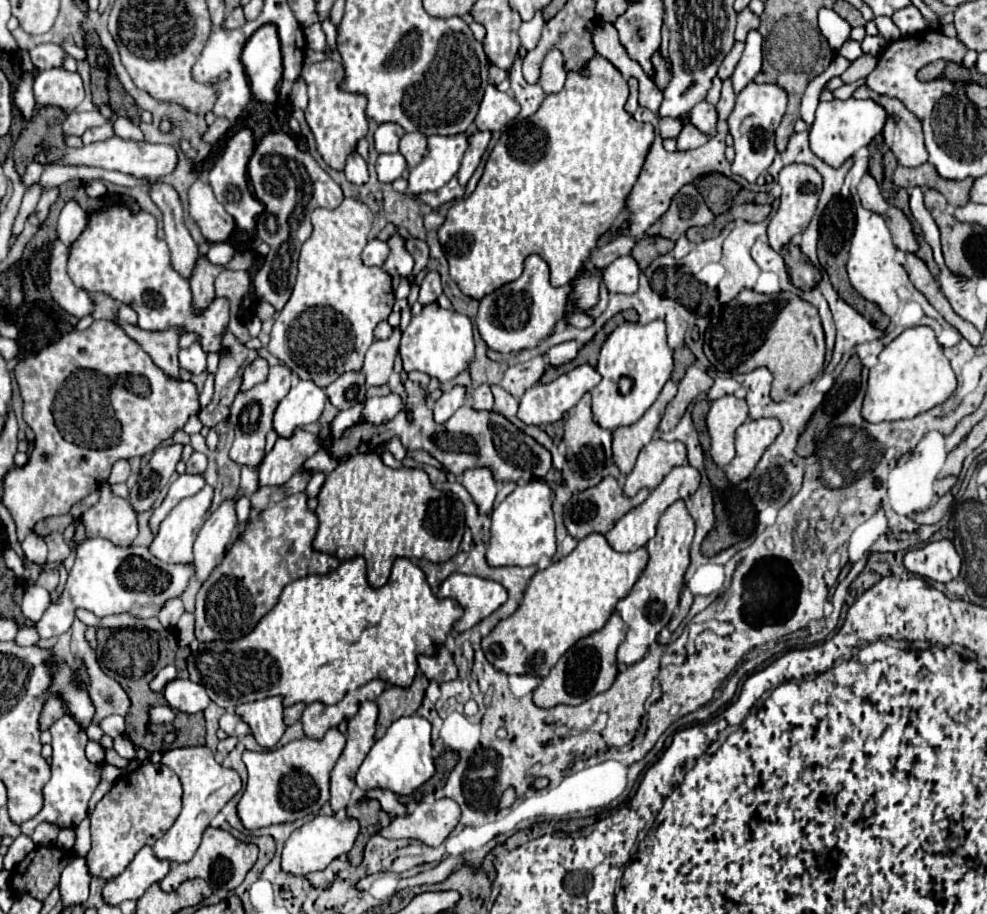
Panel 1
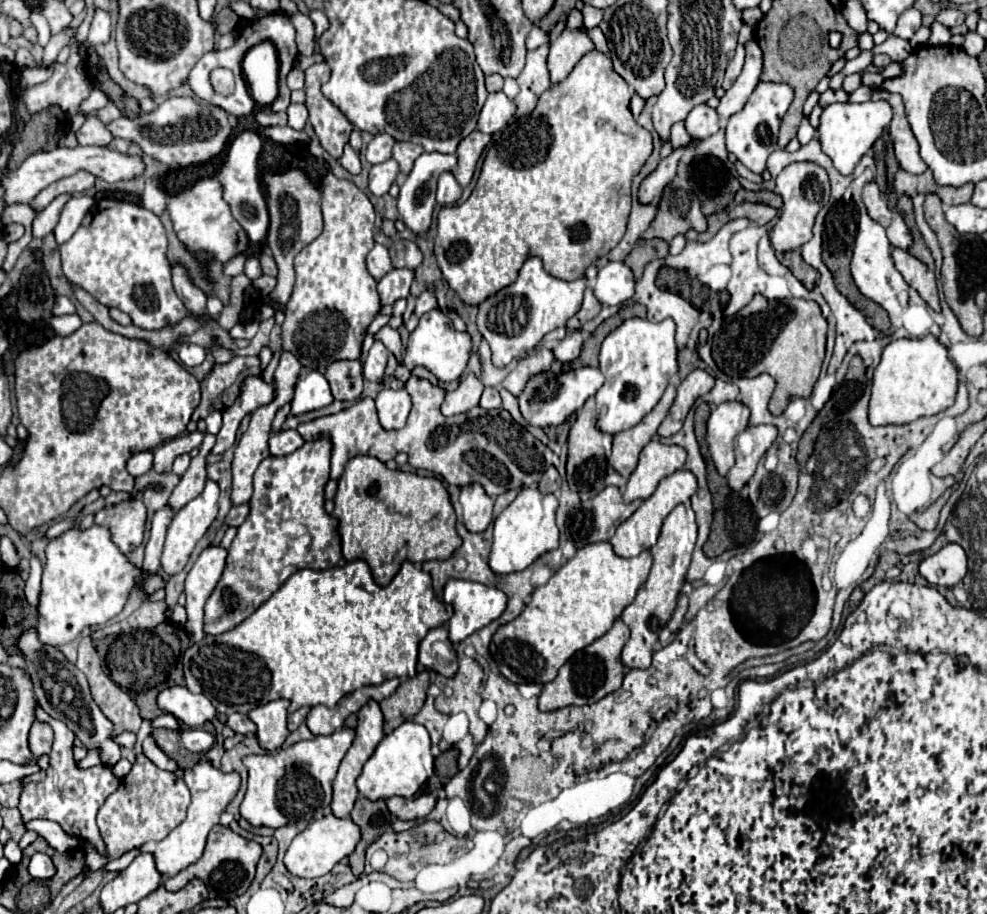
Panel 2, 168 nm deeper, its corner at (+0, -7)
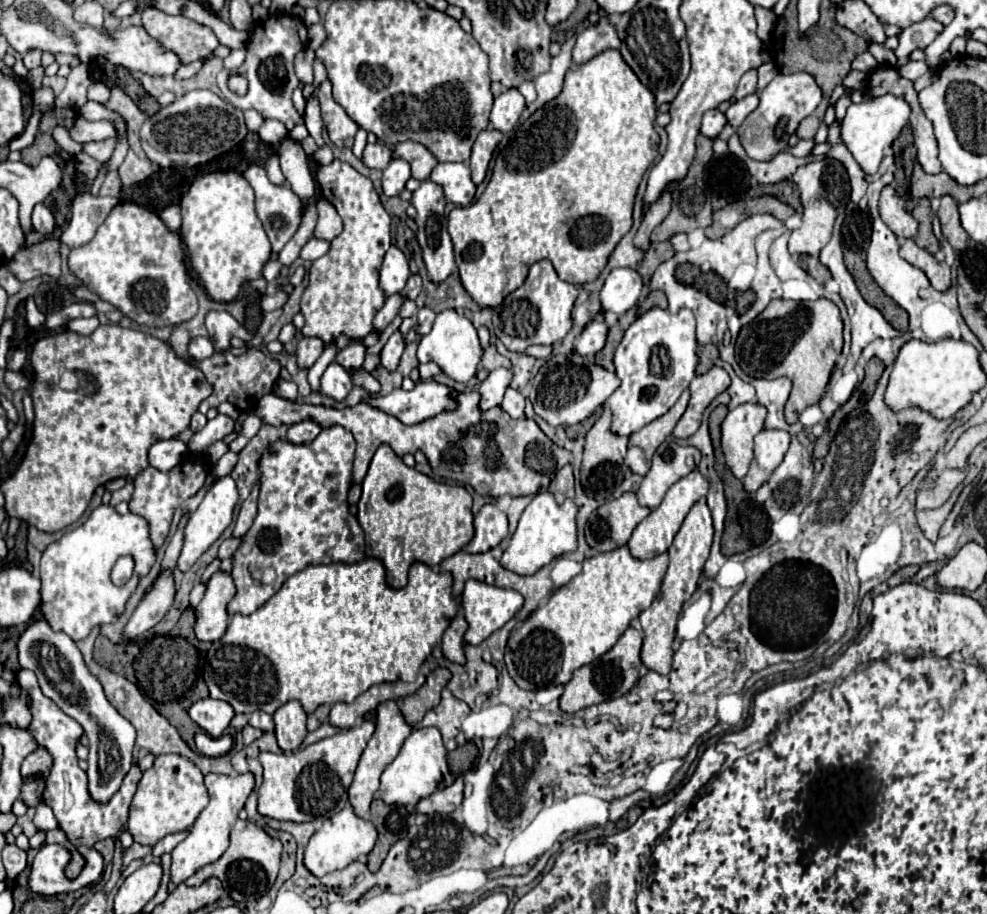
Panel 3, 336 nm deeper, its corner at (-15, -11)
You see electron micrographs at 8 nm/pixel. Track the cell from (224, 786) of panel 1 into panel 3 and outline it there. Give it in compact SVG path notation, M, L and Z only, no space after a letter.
M250 772L238 774L238 776L226 776L226 774L206 774L204 784L210 794L208 806L200 812L196 822L190 828L190 834L172 850L172 882L182 884L186 882L198 868L216 862L224 850L228 848L228 834L234 826L238 812L244 808L246 798L254 790L254 776Z

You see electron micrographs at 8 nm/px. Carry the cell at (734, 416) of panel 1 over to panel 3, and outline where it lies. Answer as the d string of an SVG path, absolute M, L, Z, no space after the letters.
M760 404L736 406L721 424L725 463L736 478L744 478L752 460L752 440L764 428L766 410Z

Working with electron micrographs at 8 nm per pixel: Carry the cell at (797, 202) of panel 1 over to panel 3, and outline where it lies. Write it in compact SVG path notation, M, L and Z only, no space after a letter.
M828 158L828 160L814 160L810 164L800 166L792 176L792 182L800 190L804 214L802 214L802 226L794 230L790 236L788 250L790 254L818 254L832 236L832 226L838 216L838 210L850 198L848 174L840 162Z

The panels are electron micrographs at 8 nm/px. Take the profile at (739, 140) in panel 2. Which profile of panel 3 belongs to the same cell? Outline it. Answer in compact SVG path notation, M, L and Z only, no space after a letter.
M776 74L776 78L760 92L758 108L736 130L746 154L758 162L768 162L768 158L784 152L788 148L788 138L796 132L800 122L814 112L820 98L820 88L810 74Z

